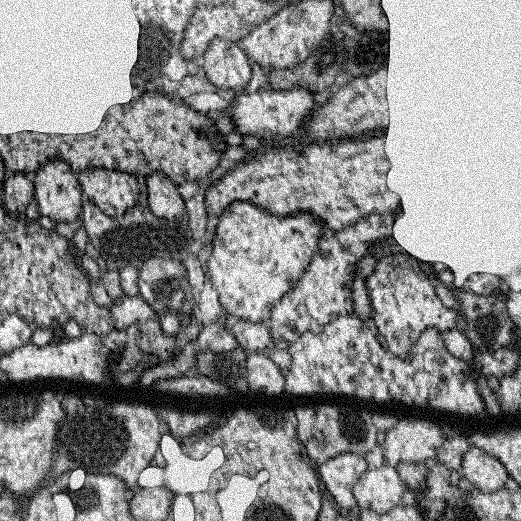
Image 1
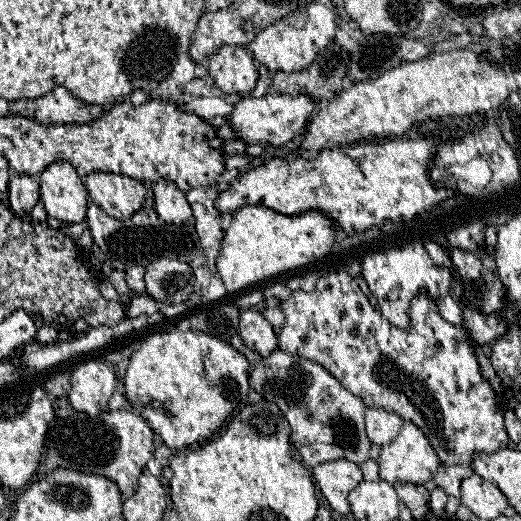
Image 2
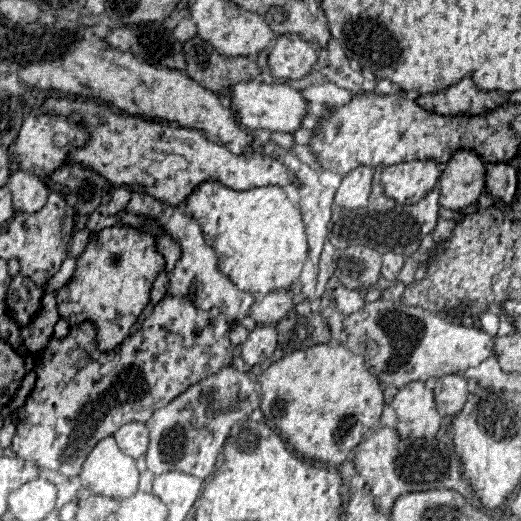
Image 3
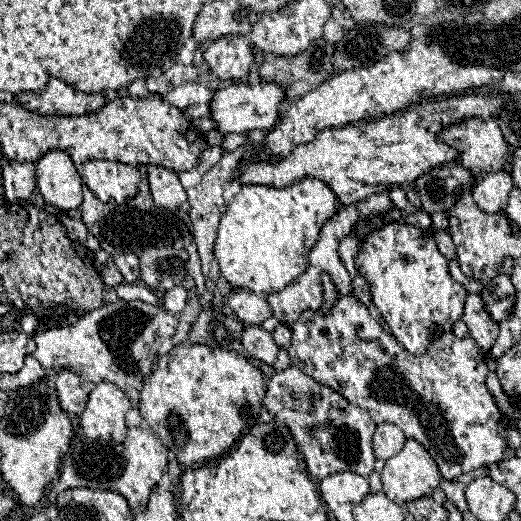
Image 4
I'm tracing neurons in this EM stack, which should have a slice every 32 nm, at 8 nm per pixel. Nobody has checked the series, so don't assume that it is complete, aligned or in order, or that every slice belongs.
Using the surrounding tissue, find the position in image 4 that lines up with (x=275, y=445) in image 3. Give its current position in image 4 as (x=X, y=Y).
(x=245, y=445)

